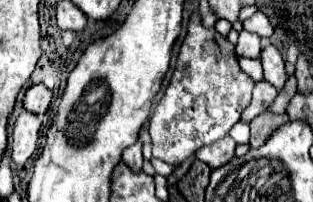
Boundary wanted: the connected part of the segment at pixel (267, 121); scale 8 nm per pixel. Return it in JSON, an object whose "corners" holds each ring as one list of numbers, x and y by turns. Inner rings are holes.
{"corners":[[264,111,262,115,258,115,252,123,250,123,250,129,252,129,252,139,250,139,250,145,256,149,256,147,262,147,276,129,280,129,282,125,286,125,290,119,286,113,272,113,272,111]]}

